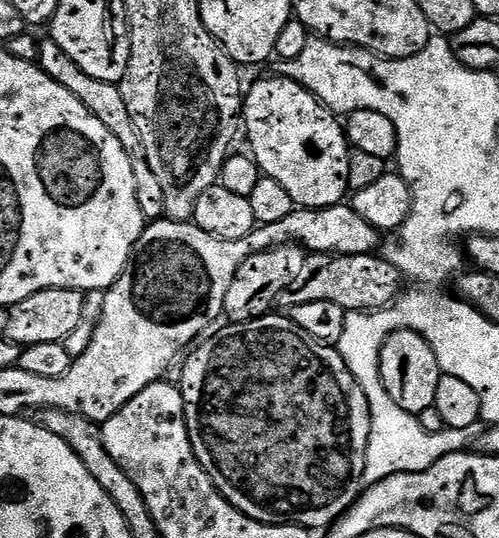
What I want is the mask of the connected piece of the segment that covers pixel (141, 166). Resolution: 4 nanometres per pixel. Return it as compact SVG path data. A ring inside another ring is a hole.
M51 40L40 42L38 65L58 84L62 84L74 96L78 96L78 100L82 100L82 104L86 104L88 111L91 114L96 114L98 120L102 120L102 124L106 124L106 128L110 132L114 132L116 139L124 145L124 151L128 153L132 161L132 171L138 192L138 206L142 208L142 216L146 220L159 220L165 217L166 200L162 184L158 182L158 176L154 176L154 171L146 160L146 148L142 144L142 136L126 108L124 93L120 91L119 85L114 82L94 80L94 76L82 72L82 68L78 68L78 64L74 64L74 60L70 60L70 56L66 56L66 52L62 52L62 48L58 48L58 44Z

